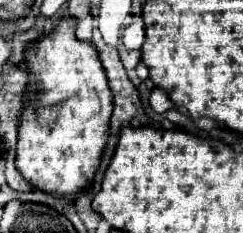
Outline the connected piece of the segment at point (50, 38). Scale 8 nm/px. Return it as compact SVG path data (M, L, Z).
M62 17L56 29L42 33L24 51L28 85L24 91L26 107L20 113L16 169L36 189L56 195L78 195L84 191L108 139L112 115L112 91L90 41L76 37L76 17Z

